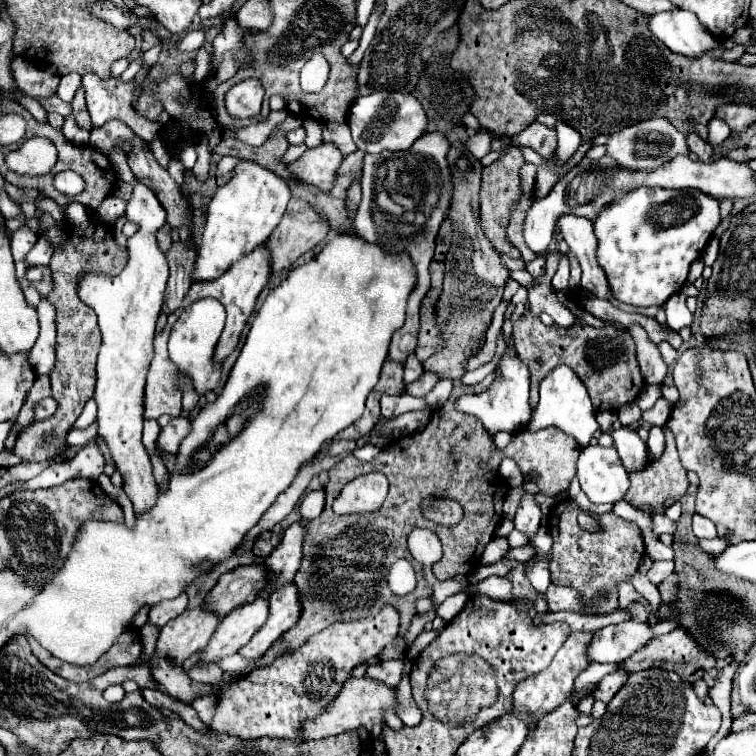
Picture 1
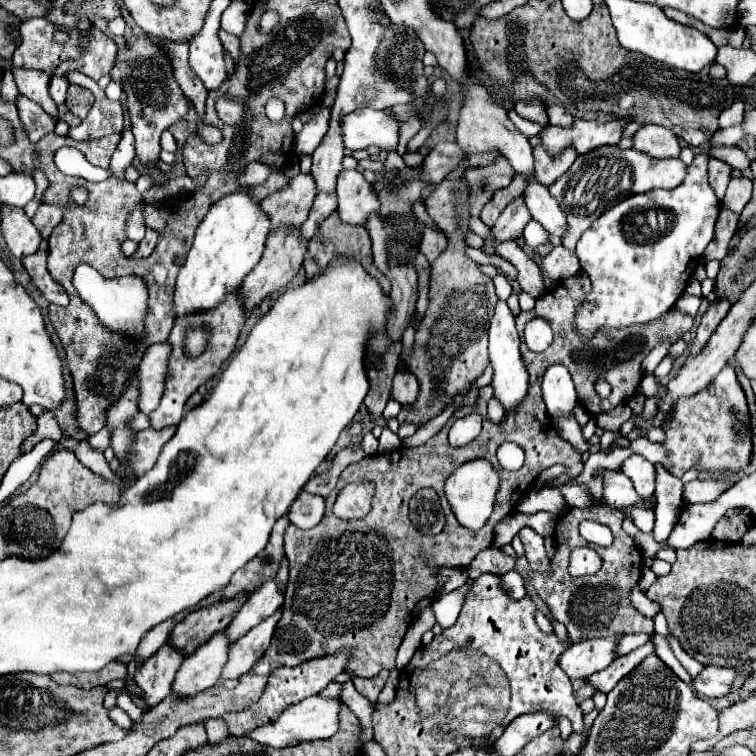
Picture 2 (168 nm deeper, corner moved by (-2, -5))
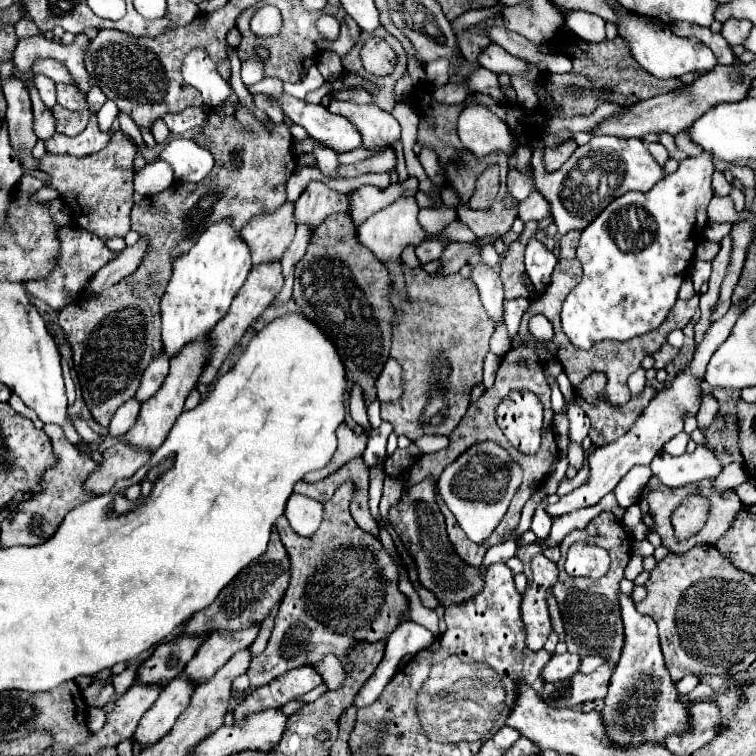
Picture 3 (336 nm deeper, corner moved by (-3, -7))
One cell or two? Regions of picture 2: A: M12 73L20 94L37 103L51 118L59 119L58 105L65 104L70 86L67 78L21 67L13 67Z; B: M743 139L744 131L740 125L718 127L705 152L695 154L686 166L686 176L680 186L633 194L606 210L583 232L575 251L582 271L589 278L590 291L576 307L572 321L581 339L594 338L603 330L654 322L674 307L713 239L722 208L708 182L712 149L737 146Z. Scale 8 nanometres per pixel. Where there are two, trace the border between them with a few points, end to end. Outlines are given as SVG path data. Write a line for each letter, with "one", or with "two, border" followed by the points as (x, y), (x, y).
A: two, border (52, 75), (49, 78), (48, 90), (50, 97), (57, 105)
B: one

